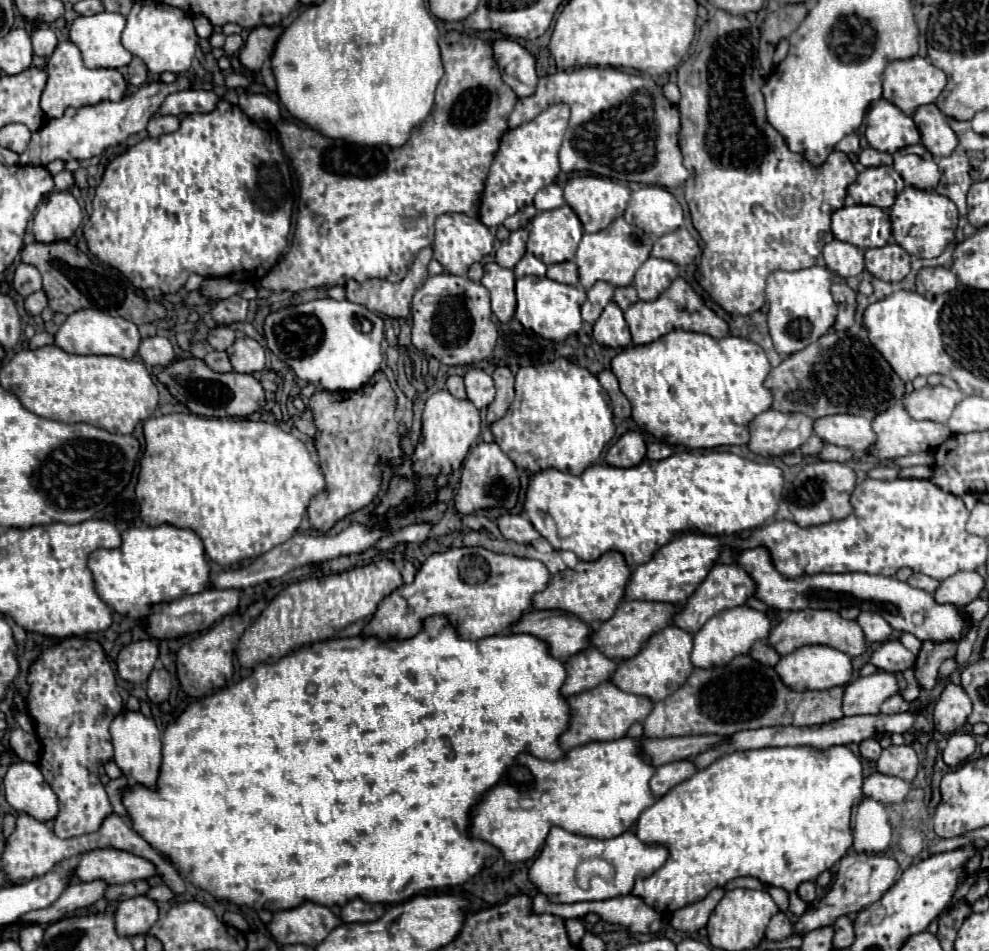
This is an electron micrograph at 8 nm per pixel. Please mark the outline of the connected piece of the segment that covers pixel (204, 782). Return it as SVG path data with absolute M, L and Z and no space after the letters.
M428 617L424 621L424 629L422 633L418 633L416 637L412 639L406 639L406 641L378 641L376 637L368 637L368 639L362 639L362 637L350 637L350 639L330 639L330 641L322 641L322 643L314 643L314 645L306 645L286 657L282 657L278 663L260 663L250 677L234 683L232 687L224 687L220 691L216 691L214 695L208 695L200 701L194 701L190 703L182 715L170 723L164 731L164 737L162 737L162 767L160 767L160 775L158 775L158 781L156 781L156 789L146 789L144 785L140 783L134 783L134 785L128 785L128 789L122 793L122 805L126 807L128 815L130 815L130 823L132 823L132 829L144 837L154 849L158 849L162 855L166 855L176 867L178 871L184 875L184 879L188 877L188 881L202 889L202 891L208 891L210 895L218 897L218 899L226 899L234 905L244 905L244 907L250 907L250 909L268 909L268 911L286 911L286 909L292 909L292 907L298 907L300 903L304 901L312 901L312 903L320 903L320 905L326 905L326 907L332 907L332 905L344 905L348 901L352 901L354 897L360 897L368 903L400 903L400 901L406 901L418 893L422 893L424 889L440 889L440 887L452 887L452 885L462 885L466 883L472 875L476 875L484 865L490 865L494 863L500 853L498 849L494 849L492 845L484 843L484 841L478 841L478 839L470 839L466 829L468 829L468 821L470 821L470 807L478 803L478 797L480 793L488 791L488 787L494 787L502 777L508 777L512 779L512 783L524 783L530 779L528 771L524 767L516 767L514 759L518 753L530 753L530 755L536 755L538 759L562 759L564 757L564 751L560 751L560 747L556 747L556 735L560 735L560 731L564 731L564 723L568 723L568 703L566 699L560 695L560 687L566 679L566 669L560 661L556 661L550 653L548 653L548 647L546 643L542 643L540 639L532 637L532 635L516 635L516 633L510 633L510 635L494 635L494 637L486 637L486 639L478 639L478 641L464 641L456 635L454 627L448 623L446 617Z

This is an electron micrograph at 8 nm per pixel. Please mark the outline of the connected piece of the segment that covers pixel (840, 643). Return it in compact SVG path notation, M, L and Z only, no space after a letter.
M804 609L804 611L790 611L768 635L768 645L776 649L778 655L788 655L798 647L804 645L828 645L838 651L848 653L850 657L862 655L866 651L866 641L864 633L858 627L856 621L846 621L834 611L824 611L824 609Z

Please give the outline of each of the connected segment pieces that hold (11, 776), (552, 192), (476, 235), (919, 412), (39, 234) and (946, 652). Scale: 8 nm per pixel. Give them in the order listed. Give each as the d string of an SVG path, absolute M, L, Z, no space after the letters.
M12 763L4 777L4 789L6 801L18 813L26 813L40 823L56 819L58 797L34 763Z
M556 183L540 189L534 197L534 207L538 211L550 211L550 209L556 209L556 207L562 207L562 205L564 205L562 189Z
M448 213L436 219L436 237L432 245L434 259L440 261L448 273L466 275L470 265L476 261L482 261L482 257L488 255L492 247L494 247L494 237L480 219L474 219L462 213Z
M944 385L936 387L922 387L914 389L912 393L902 397L902 407L908 411L908 415L916 421L930 419L938 423L946 423L956 407L956 403L964 397L960 389L948 389Z
M52 191L38 205L32 233L40 243L66 241L82 223L82 209L70 191Z
M924 641L922 649L914 663L914 677L920 687L932 689L938 679L938 669L944 659L950 659L956 655L956 643L954 641Z

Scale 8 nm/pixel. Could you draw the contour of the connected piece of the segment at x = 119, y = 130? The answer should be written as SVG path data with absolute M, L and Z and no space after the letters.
M178 79L172 85L166 85L162 81L144 83L136 93L126 95L120 101L100 101L96 105L88 105L88 107L80 107L80 109L70 107L70 109L66 109L66 113L60 119L50 119L40 131L32 133L30 147L20 155L20 165L46 165L54 159L82 161L82 159L100 155L102 149L120 145L130 135L146 129L148 121L152 119L152 115L158 113L160 105L170 95L170 91L174 93L174 91L186 89L186 83L188 81L184 81L184 79L182 81Z

